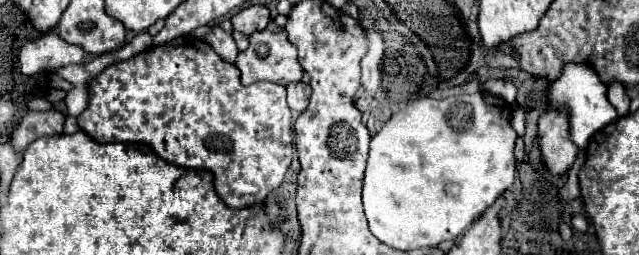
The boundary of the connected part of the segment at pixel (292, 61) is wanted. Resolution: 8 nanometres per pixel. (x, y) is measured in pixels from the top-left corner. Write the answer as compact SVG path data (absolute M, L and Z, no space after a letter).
M273 20L265 30L249 36L249 48L245 52L239 52L235 66L241 70L241 84L245 86L259 80L287 86L289 82L299 82L303 78L303 68L297 60L297 48L287 40L285 28L277 26Z

